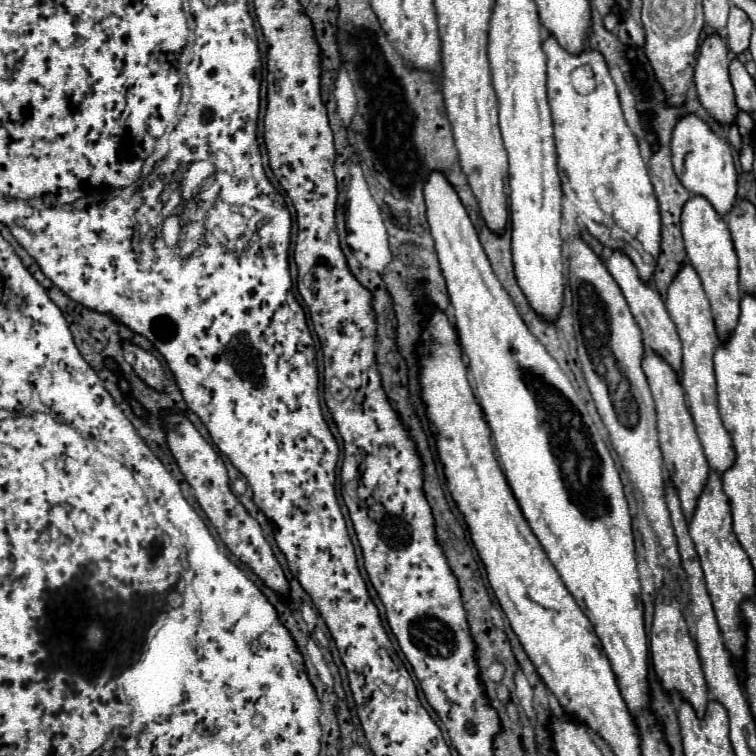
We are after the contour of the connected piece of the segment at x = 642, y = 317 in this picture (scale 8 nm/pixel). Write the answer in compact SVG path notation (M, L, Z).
M614 250L612 258L606 262L606 268L608 268L608 272L612 274L612 278L616 280L616 284L620 286L620 290L622 290L622 294L624 294L628 306L630 306L630 312L632 312L636 324L638 324L640 330L642 330L644 346L646 346L648 350L654 350L656 354L660 354L660 356L680 374L680 370L682 370L682 344L680 344L676 326L674 326L674 322L670 320L670 316L668 316L668 312L666 312L666 306L664 306L660 294L658 294L656 290L652 290L646 282L640 280L640 276L638 276L638 272L636 272L632 260L630 260L626 254L618 252L618 250Z

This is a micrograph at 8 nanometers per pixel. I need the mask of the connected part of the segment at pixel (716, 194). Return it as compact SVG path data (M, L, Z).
M688 114L676 124L672 134L672 162L676 176L680 178L680 182L684 182L684 188L690 194L704 196L720 216L732 210L738 192L738 176L730 146L720 140L698 116Z

